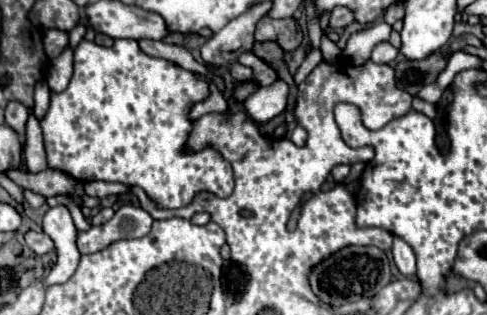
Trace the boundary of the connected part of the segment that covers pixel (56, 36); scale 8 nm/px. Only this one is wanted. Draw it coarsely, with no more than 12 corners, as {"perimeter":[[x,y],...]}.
{"perimeter":[[49,29],[43,37],[47,57],[57,59],[69,45],[69,33]]}

